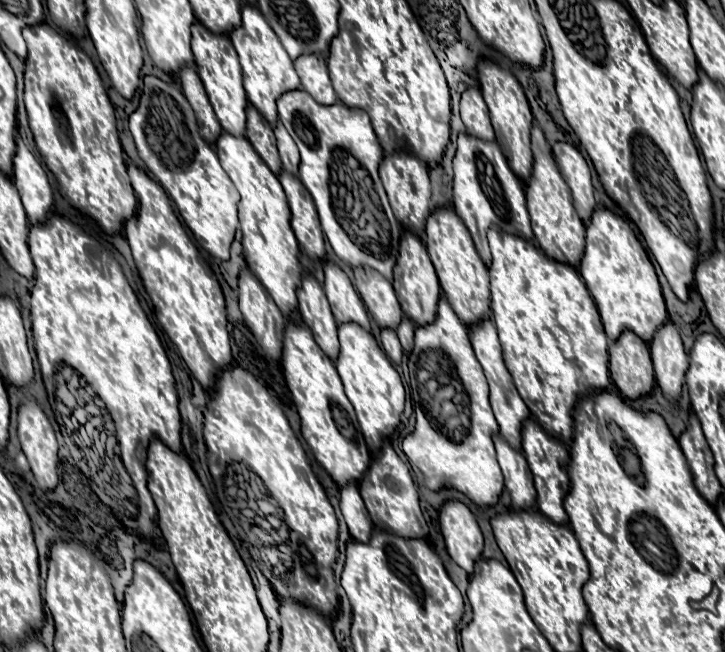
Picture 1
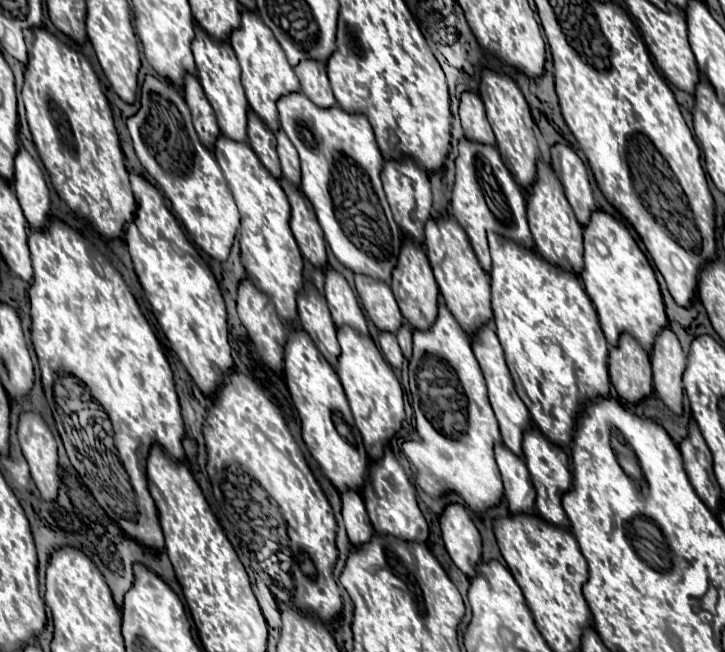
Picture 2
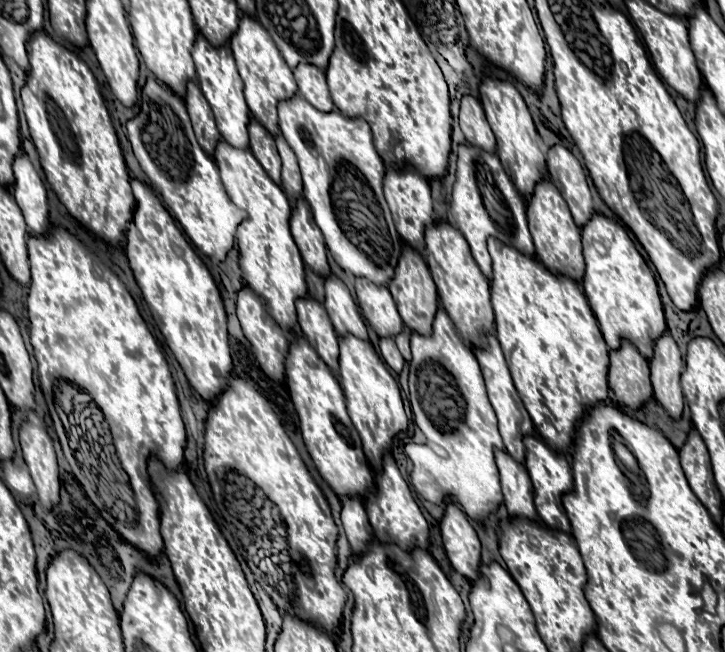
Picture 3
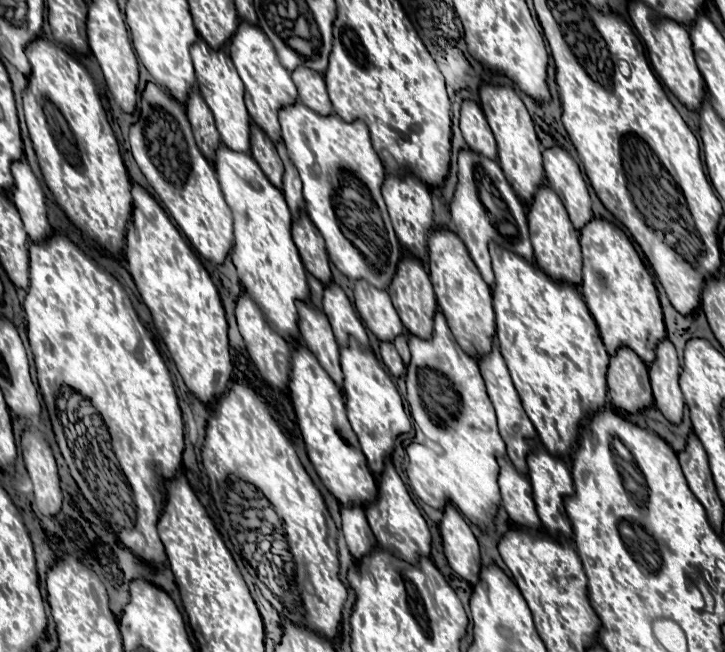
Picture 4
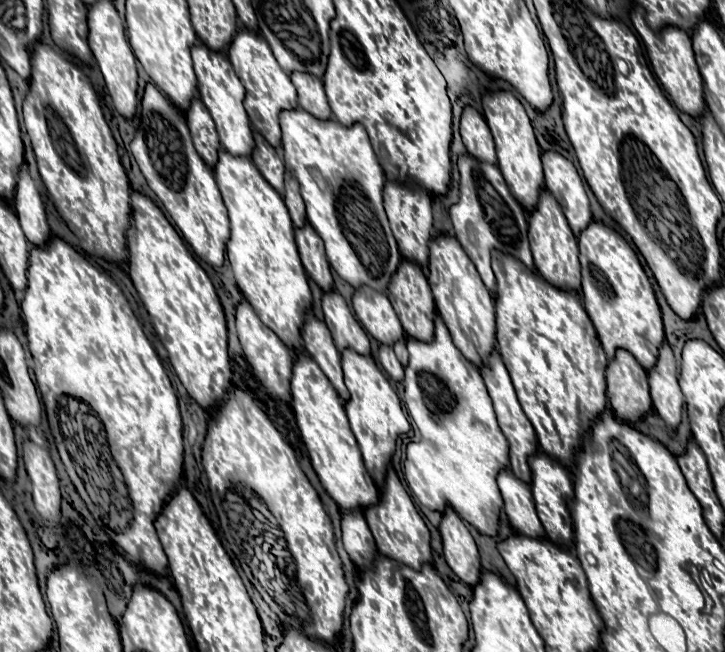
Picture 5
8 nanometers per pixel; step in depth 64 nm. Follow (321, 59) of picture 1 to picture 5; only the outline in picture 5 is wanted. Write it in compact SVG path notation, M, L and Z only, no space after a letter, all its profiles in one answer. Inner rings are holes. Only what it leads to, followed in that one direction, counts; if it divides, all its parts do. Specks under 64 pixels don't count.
M292 72L290 74L296 90L298 90L298 104L312 116L318 116L320 120L330 120L332 112L324 94L324 84L318 76L308 72Z

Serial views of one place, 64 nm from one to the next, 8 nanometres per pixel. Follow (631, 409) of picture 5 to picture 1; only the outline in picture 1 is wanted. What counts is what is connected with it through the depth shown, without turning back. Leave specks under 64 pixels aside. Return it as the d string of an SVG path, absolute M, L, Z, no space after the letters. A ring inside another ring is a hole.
M624 330L608 348L610 374L618 390L628 398L638 398L654 388L654 368L648 344L634 332Z

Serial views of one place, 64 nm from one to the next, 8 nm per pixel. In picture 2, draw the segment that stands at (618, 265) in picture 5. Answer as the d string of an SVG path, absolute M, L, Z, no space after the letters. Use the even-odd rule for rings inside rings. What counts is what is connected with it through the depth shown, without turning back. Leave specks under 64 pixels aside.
M594 212L584 230L582 280L586 286L586 294L594 302L594 308L600 316L600 324L608 342L616 346L618 336L628 332L642 344L644 350L650 352L654 336L668 324L660 286L648 258L638 248L626 224L606 212ZM596 242L602 242L606 252L600 252Z

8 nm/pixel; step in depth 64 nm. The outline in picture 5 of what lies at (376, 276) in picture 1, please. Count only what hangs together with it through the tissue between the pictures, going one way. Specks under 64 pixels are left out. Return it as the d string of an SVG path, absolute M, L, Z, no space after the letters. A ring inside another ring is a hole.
M356 288L352 298L354 312L360 324L382 344L394 344L404 336L404 328L386 294L372 288Z

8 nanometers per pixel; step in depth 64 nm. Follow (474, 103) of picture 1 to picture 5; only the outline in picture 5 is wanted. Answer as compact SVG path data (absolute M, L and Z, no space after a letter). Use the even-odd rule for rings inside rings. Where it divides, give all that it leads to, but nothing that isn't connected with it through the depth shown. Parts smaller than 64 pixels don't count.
M472 106L464 108L462 120L460 120L460 134L462 134L468 154L472 154L478 160L496 164L494 138L490 134L486 120L480 116L480 112L476 108L472 108Z

